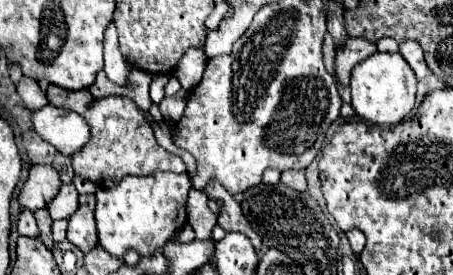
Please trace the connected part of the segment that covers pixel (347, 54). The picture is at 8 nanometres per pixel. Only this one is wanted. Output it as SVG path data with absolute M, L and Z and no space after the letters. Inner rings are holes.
M348 36L344 40L344 44L336 50L336 62L334 62L334 74L336 80L348 88L350 82L350 72L352 68L366 60L368 56L372 56L376 52L376 44L370 44L370 40L362 40L362 38L352 38Z

